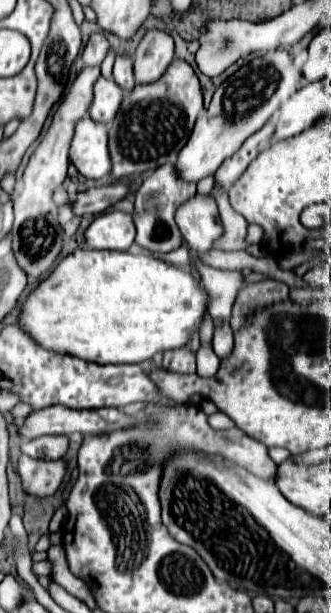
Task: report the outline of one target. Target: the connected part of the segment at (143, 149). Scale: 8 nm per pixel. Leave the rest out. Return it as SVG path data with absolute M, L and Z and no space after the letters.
M181 59L173 61L161 81L143 87L137 85L121 103L121 109L109 131L109 151L113 157L111 175L121 179L133 173L153 171L165 163L173 163L177 153L185 147L201 111L203 95L199 79L191 65Z

